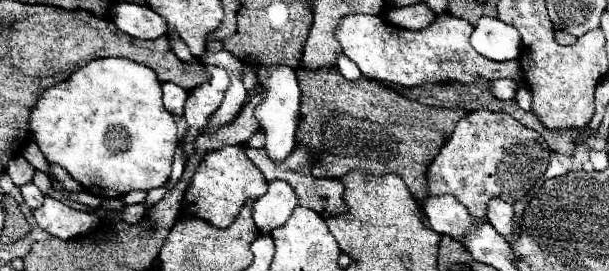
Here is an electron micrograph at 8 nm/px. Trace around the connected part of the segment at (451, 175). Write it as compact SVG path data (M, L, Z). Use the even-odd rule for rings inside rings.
M475 110L469 112L459 124L455 126L455 132L445 142L441 152L435 156L435 160L427 168L427 196L455 196L473 216L475 222L487 220L487 204L491 198L501 198L509 204L519 202L527 192L535 186L535 182L543 176L547 164L549 164L549 146L545 140L531 128L523 128L519 122L515 122L511 116L503 112L491 112L491 110Z

